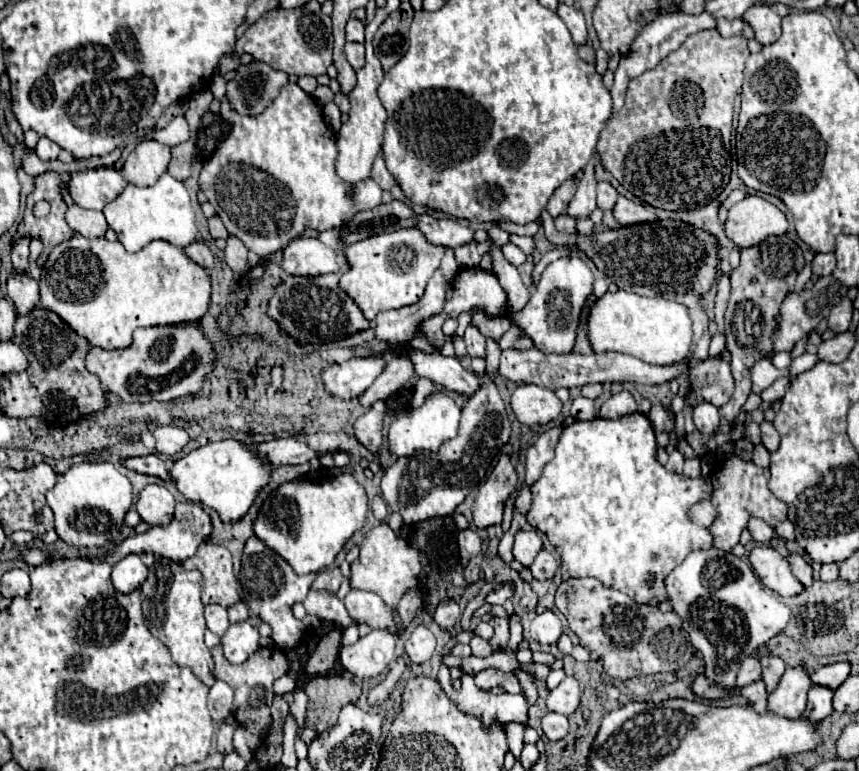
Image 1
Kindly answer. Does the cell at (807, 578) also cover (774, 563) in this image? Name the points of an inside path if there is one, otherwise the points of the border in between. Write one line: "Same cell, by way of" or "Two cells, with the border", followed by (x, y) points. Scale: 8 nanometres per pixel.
Two cells, with the border (785, 558), (786, 563), (789, 563), (793, 576), (804, 587)

